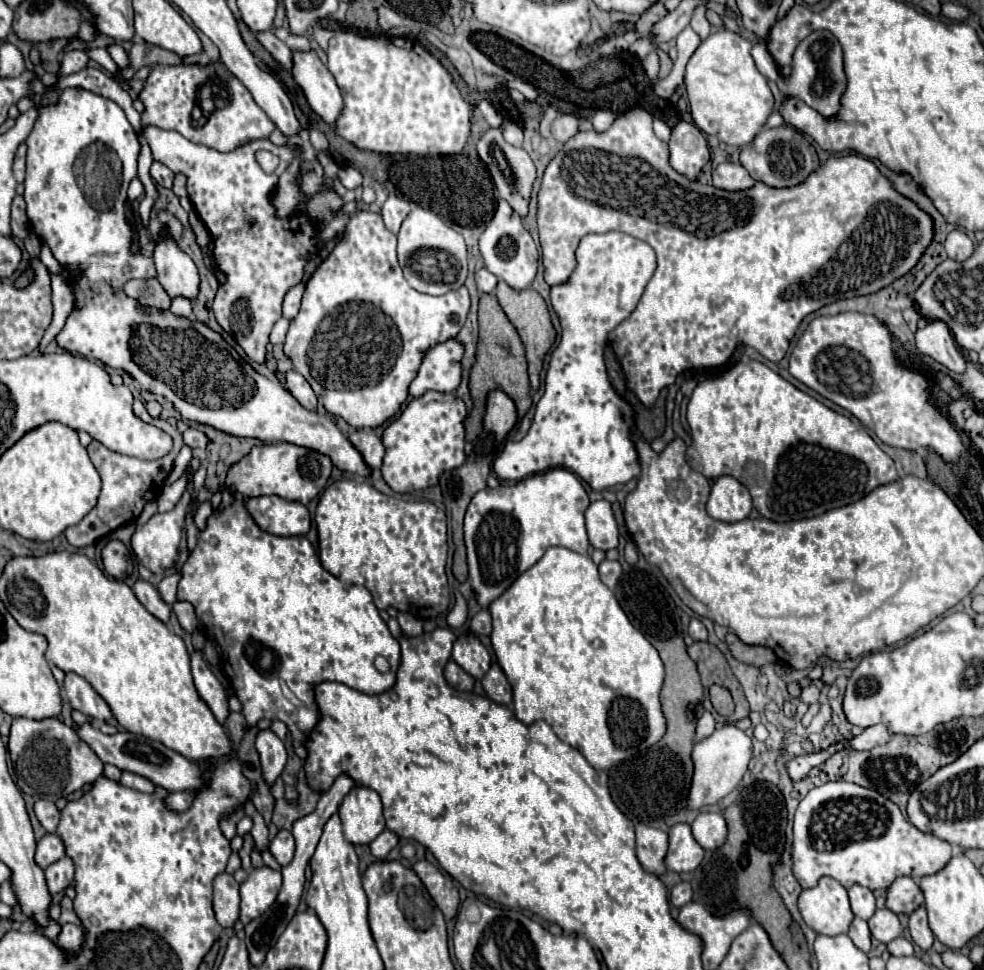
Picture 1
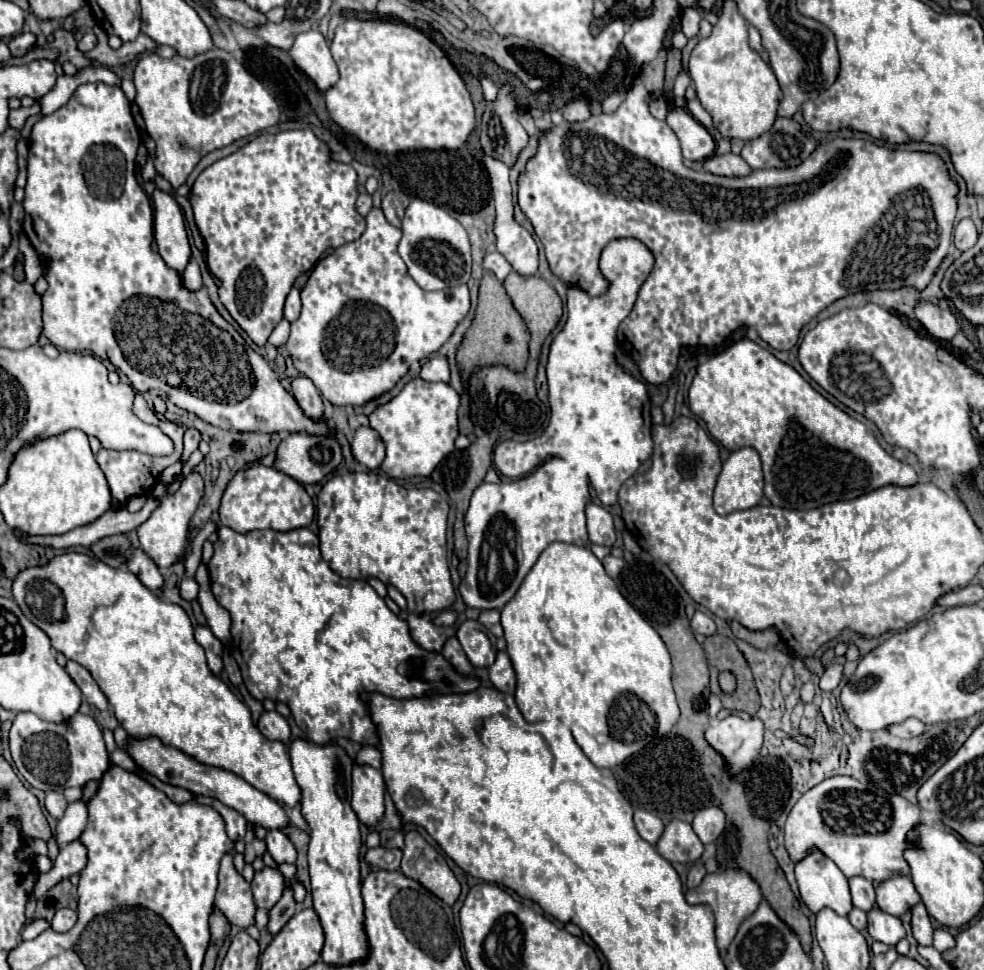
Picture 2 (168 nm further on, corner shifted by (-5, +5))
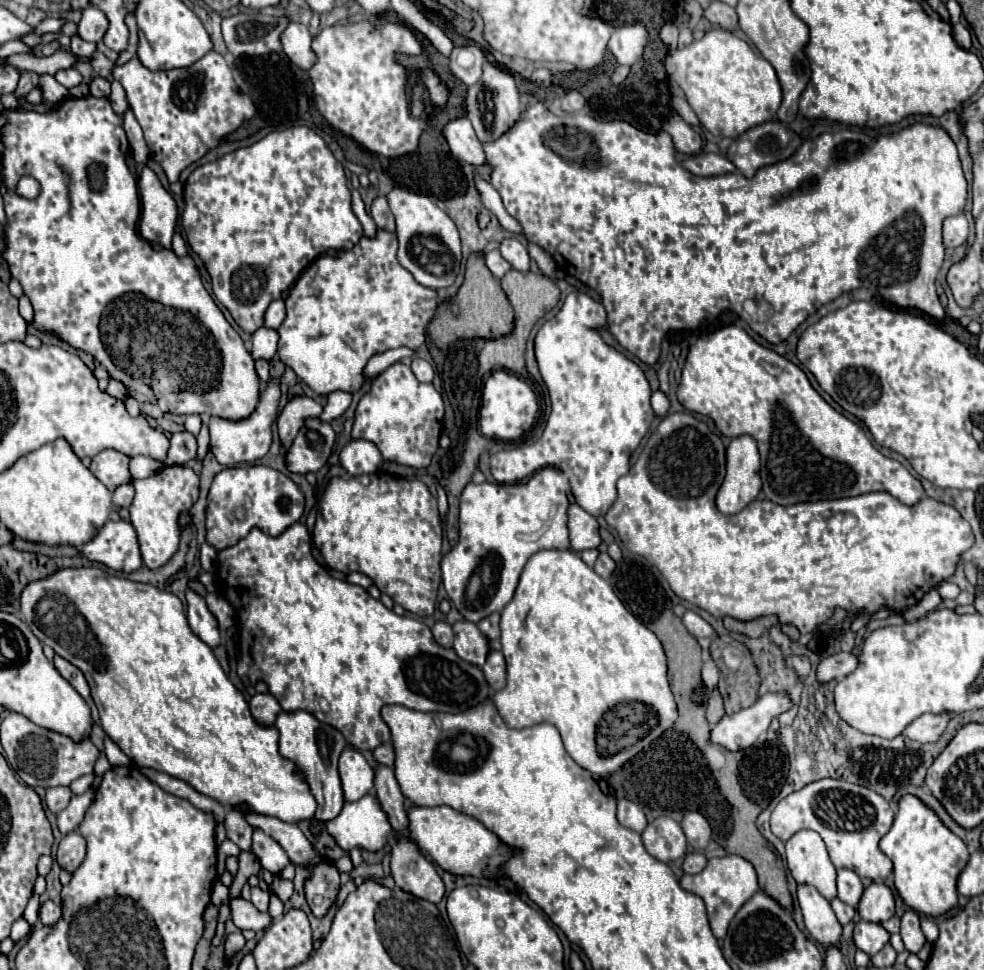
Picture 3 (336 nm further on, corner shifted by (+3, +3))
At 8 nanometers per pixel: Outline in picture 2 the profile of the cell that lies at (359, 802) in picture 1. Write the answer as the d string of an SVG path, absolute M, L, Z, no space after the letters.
M354 764L352 770L352 810L366 826L378 824L384 814L384 778L372 766Z

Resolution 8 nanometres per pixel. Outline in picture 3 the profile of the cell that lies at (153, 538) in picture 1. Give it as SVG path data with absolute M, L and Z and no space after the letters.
M164 466L150 478L134 480L136 496L130 506L130 522L138 534L138 544L142 552L142 562L150 570L164 566L178 550L180 542L180 516L188 512L198 500L200 480L196 472L188 466Z

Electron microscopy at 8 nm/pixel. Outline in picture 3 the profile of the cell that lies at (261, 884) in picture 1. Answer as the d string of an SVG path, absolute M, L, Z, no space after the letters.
M260 886L252 888L252 904L260 910L260 912L268 912L268 904L270 904L270 892L262 890Z

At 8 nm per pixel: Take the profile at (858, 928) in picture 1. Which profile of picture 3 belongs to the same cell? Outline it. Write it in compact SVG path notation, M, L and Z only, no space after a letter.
M834 898L830 904L832 904L832 910L834 910L834 914L836 914L836 918L838 918L838 922L840 922L842 926L854 920L856 910L854 910L852 906L844 904L844 902L842 902L842 900L838 900L838 898Z

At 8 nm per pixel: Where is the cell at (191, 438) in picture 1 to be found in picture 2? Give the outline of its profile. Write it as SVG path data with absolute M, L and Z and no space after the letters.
M188 428L184 432L184 452L182 452L182 458L180 458L182 462L188 462L190 454L198 448L198 442L200 442L200 432L194 430L194 428Z

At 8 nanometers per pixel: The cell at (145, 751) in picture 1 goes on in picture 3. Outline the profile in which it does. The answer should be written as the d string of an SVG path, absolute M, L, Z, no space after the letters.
M240 804L238 808L234 808L238 812L242 812L242 816L246 818L246 822L252 828L260 828L262 832L266 832L268 836L272 836L286 852L288 858L292 860L292 864L314 864L320 862L320 854L314 848L314 844L300 832L300 828L296 824L290 822L282 822L274 816L264 816L264 814L256 814L252 812L246 804Z

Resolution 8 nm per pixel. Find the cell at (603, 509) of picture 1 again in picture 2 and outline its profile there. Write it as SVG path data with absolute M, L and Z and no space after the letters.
M590 502L586 506L586 528L592 544L602 544L602 546L612 546L616 540L614 532L614 522L610 512L604 506L598 506Z

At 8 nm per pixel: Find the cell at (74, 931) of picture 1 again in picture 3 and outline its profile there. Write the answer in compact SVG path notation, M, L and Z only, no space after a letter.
M50 900L42 904L42 908L40 908L40 922L44 926L54 926L60 918L62 918L62 908L58 904L54 904Z

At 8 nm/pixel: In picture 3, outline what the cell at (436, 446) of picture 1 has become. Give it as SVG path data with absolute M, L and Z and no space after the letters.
M396 362L374 380L372 390L358 402L352 438L372 442L384 460L410 468L426 468L438 450L442 418L444 400L438 390L432 384L418 382L408 366Z

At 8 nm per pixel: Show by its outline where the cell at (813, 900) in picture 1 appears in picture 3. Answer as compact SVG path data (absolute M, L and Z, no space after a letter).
M796 832L796 836L786 842L786 862L798 884L814 886L826 900L836 898L836 868L816 832Z

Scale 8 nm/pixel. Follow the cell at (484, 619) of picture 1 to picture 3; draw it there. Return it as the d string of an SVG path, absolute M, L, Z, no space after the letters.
M494 612L494 614L490 614L490 616L486 616L484 620L478 622L478 628L488 636L488 640L496 640L496 638L500 638L498 620L500 620L500 614Z

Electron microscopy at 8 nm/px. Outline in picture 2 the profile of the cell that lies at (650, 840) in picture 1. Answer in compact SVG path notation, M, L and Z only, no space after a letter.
M640 808L634 810L634 826L636 826L638 834L640 834L646 842L650 842L650 844L656 844L658 838L660 838L660 834L664 832L662 820L656 818L654 814L646 812L646 810L640 810Z

